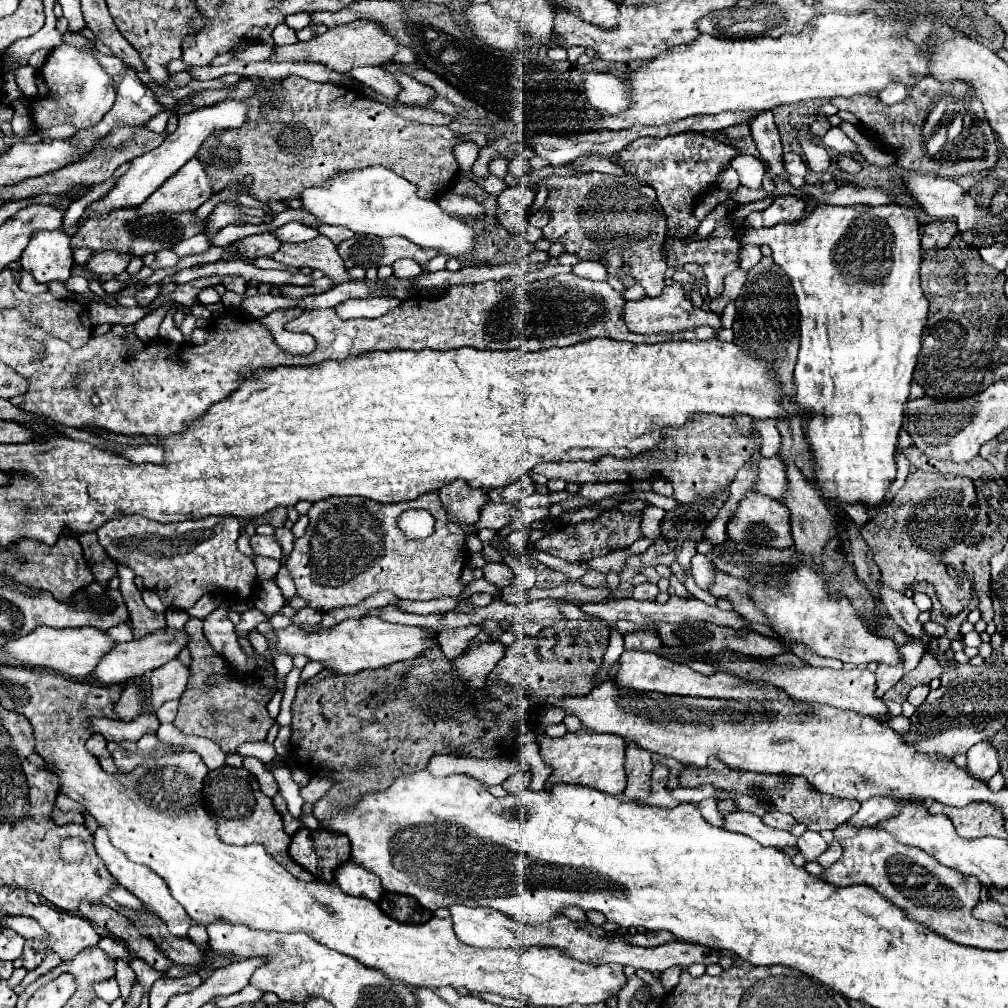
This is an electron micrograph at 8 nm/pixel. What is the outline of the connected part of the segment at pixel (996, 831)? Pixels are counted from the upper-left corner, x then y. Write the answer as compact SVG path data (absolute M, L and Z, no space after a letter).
M933 802L929 806L931 814L945 814L955 824L955 830L961 838L981 838L981 836L997 836L1007 838L1005 832L1005 818L999 808L987 802L971 802L965 808L953 808L945 804Z

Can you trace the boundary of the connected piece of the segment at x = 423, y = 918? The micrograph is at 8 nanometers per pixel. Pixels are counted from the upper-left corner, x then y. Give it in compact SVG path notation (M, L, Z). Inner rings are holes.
M385 892L381 896L381 900L377 902L379 908L399 920L399 922L407 922L407 924L419 924L419 922L427 922L431 918L431 912L423 906L417 904L415 898L411 896L403 896L403 894L393 894L393 892Z

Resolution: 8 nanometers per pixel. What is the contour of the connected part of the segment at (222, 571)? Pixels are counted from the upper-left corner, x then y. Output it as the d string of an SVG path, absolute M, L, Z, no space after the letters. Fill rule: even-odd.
M131 514L117 516L97 530L99 544L107 554L131 568L145 580L145 588L157 592L165 608L189 610L195 602L213 588L231 592L239 598L249 598L255 588L255 564L237 548L241 524L231 516L207 516L201 520L185 520L159 524L149 518ZM157 554L163 554L157 558Z

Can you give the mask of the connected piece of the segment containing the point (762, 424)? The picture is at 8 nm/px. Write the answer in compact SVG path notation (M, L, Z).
M767 418L767 420L753 420L753 424L757 426L757 432L763 440L763 446L761 446L761 454L767 456L767 454L777 454L779 452L779 446L781 446L781 436L775 428L777 420L775 418Z

